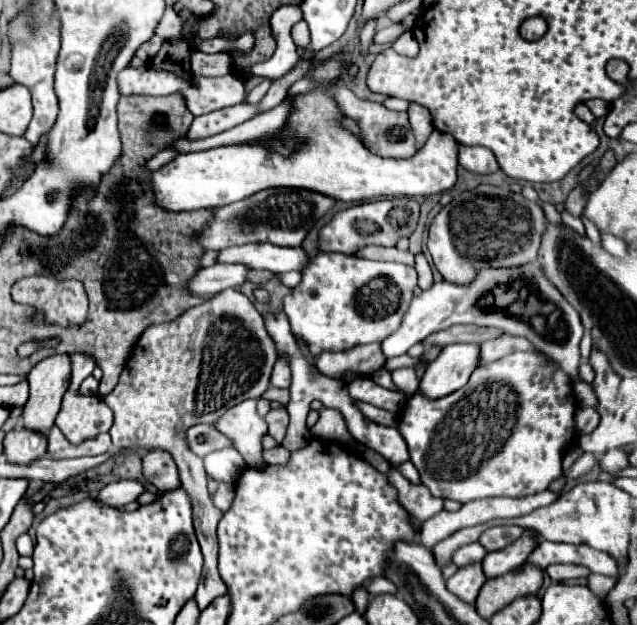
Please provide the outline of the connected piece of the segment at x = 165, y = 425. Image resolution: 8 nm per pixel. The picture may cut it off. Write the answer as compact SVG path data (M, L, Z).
M226 289L216 299L196 305L168 323L146 327L124 365L118 385L104 397L104 403L114 411L110 435L116 449L164 447L172 453L178 465L182 485L192 499L194 529L204 555L202 581L194 595L200 609L228 591L216 569L216 525L222 511L212 505L206 489L208 481L204 463L188 451L184 433L192 425L214 423L220 419L220 415L232 407L232 387L234 405L262 397L270 385L276 357L276 345L272 343L254 303L238 289Z

